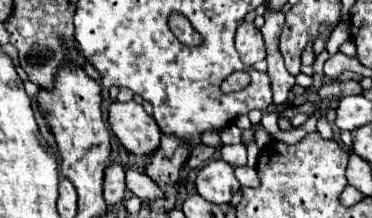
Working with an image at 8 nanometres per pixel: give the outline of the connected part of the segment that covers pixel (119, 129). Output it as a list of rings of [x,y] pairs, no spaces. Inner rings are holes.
[[[115,101],[109,107],[109,127],[117,135],[121,145],[133,155],[151,155],[151,151],[159,147],[159,125],[135,101]]]

